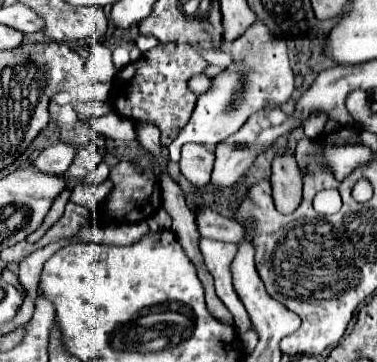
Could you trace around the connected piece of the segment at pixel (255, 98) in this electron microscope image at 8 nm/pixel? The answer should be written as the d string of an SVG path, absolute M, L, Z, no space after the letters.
M255 21L243 37L233 41L231 51L233 63L221 71L219 75L211 77L211 87L197 97L193 115L189 123L181 129L177 139L169 145L171 161L179 161L181 147L189 141L201 145L217 145L219 141L227 139L241 125L257 111L267 105L283 105L293 93L293 71L287 57L287 45L283 41L271 37L267 27L261 21Z

